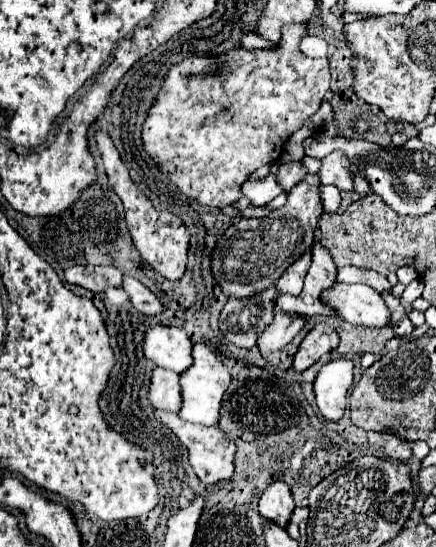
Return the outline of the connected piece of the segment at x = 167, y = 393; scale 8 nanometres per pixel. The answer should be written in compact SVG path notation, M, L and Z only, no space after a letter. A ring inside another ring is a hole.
M154 368L150 376L148 402L158 410L178 412L180 408L180 384L178 374L166 368Z

